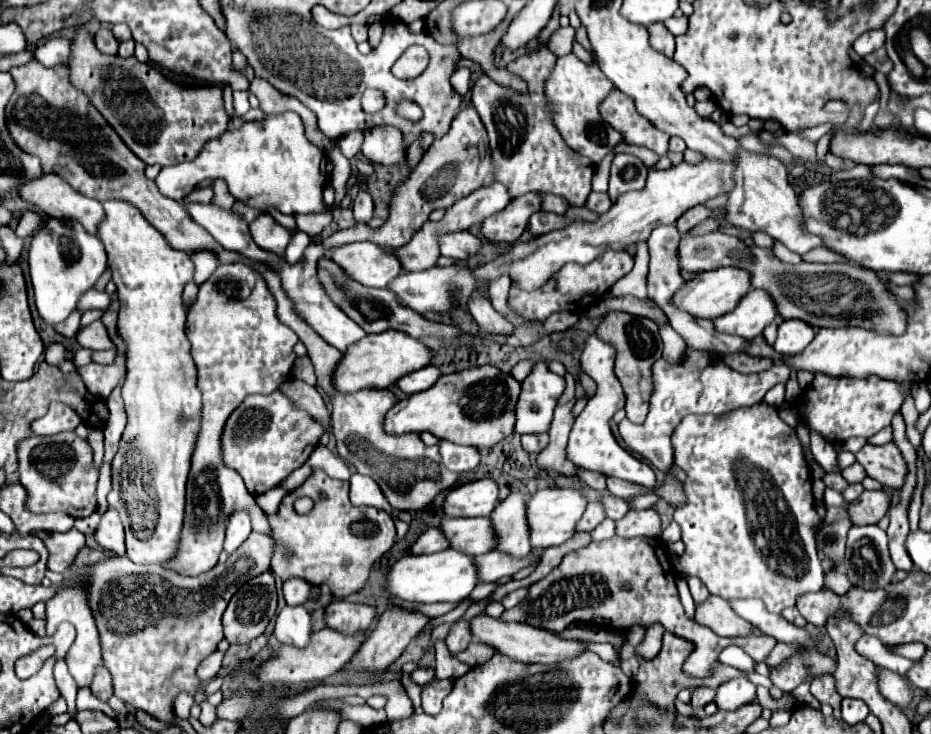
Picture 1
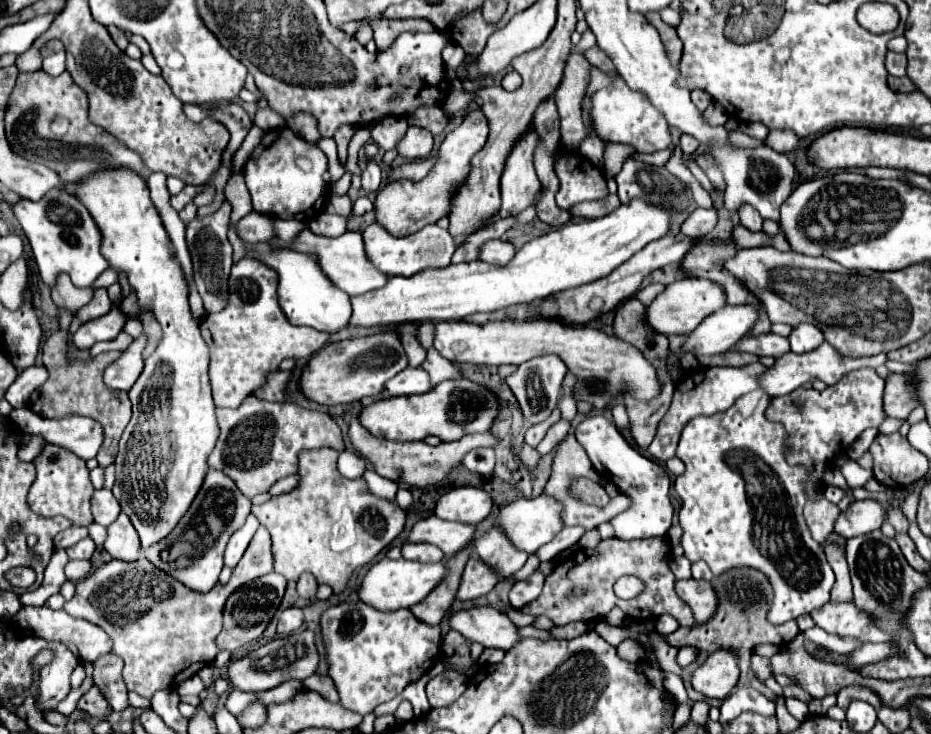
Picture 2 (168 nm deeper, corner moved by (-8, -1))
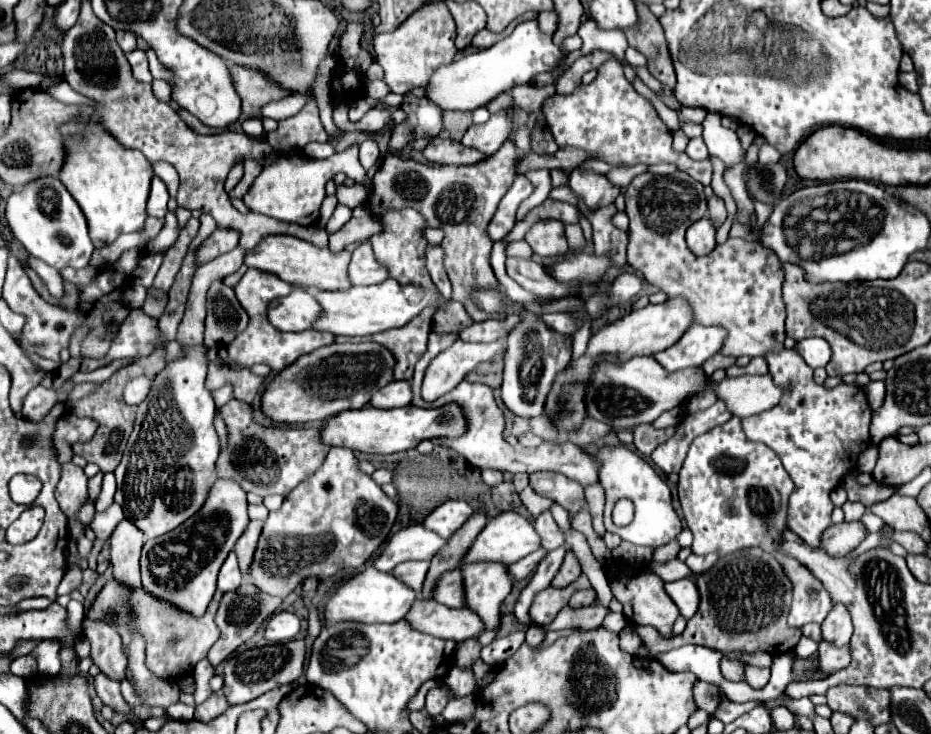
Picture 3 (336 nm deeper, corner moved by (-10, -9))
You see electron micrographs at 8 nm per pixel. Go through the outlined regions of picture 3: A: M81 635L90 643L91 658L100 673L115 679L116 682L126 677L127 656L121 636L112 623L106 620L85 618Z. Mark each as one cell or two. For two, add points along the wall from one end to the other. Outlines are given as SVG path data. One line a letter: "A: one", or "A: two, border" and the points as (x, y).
A: one

